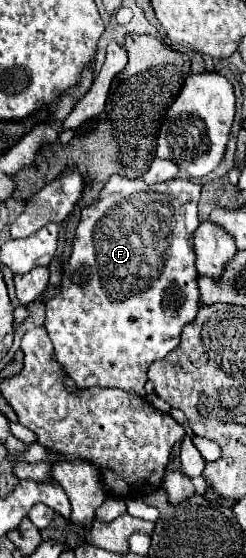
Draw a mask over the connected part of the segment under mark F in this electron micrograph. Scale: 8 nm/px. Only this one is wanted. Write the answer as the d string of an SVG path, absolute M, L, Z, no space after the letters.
M114 175L98 197L82 209L72 255L62 271L60 293L46 303L44 321L58 363L78 387L118 387L144 397L150 363L164 359L178 347L182 327L194 321L202 307L194 253L194 231L200 225L196 211L198 199L200 185L192 181L170 179L146 185L140 177L128 179Z

